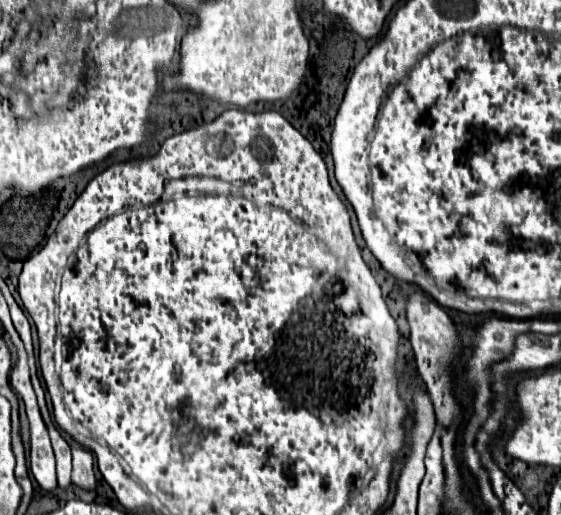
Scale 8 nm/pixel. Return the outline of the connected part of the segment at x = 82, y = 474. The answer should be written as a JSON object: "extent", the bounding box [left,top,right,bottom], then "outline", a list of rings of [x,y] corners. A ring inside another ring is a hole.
{"extent":[72,446,96,490],"outline":[[[72,446],[72,482],[86,490],[92,490],[96,486],[92,454],[84,446]]]}

